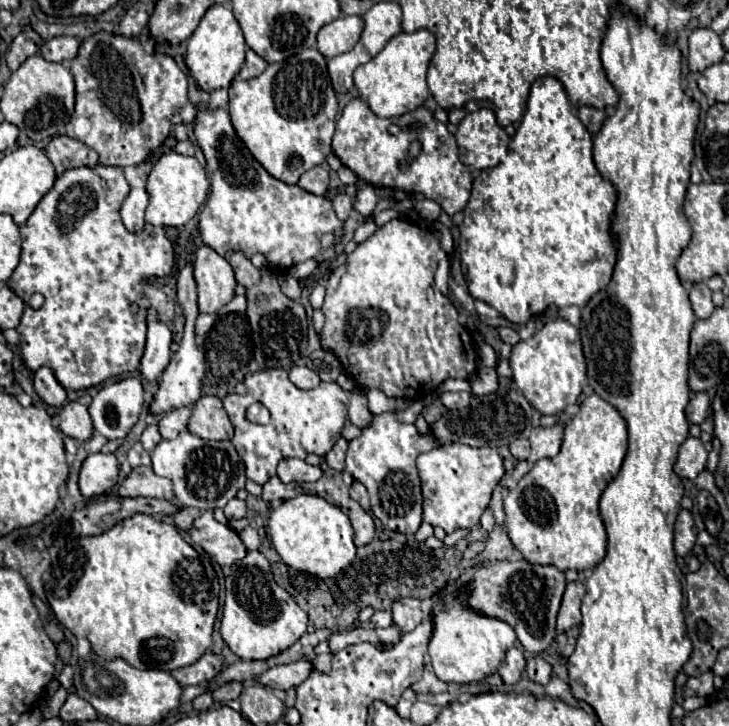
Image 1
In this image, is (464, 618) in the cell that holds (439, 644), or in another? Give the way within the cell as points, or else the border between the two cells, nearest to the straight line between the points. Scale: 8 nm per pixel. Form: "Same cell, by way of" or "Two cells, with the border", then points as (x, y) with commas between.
Same cell, by way of (451, 631)

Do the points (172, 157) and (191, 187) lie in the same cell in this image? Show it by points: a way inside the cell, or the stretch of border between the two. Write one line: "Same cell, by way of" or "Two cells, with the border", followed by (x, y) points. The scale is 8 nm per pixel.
Same cell, by way of (179, 177)

